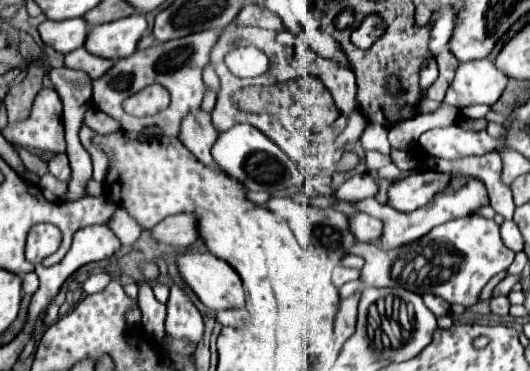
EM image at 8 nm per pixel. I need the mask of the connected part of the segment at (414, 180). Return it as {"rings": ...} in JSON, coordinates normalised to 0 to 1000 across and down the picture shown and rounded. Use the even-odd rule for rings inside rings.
{"rings":[[[781,464],[732,501],[732,555],[755,571],[777,571],[811,544],[811,534],[845,496],[849,474],[830,464]]]}

